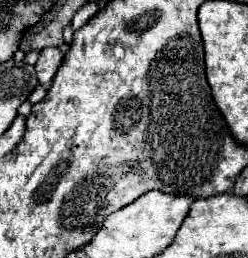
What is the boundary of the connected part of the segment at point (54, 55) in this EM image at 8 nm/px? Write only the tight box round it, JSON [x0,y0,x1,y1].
[36,47,64,83]

